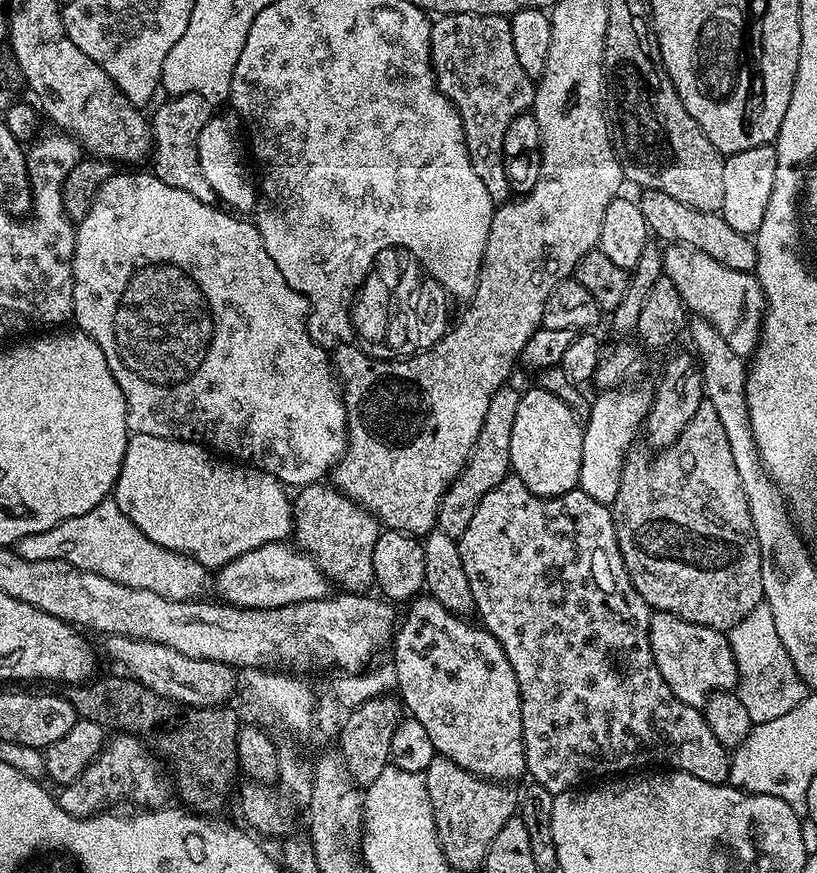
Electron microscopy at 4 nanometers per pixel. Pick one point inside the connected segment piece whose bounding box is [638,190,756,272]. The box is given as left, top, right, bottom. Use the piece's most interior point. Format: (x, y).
(676, 223)

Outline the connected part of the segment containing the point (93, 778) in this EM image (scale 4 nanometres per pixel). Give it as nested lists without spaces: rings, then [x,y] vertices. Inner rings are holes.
[[[116,734],[105,743],[92,764],[74,778],[74,782],[59,789],[58,799],[62,810],[75,816],[94,816],[109,806],[120,806],[123,800],[129,800],[132,806],[160,806],[165,803],[170,792],[170,776],[157,756],[145,741],[131,734]]]

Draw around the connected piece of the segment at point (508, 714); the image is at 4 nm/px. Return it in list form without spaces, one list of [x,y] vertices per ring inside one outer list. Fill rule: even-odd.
[[[421,594],[407,608],[408,613],[405,616],[403,613],[390,648],[390,663],[396,667],[398,696],[407,715],[426,726],[426,734],[430,734],[437,754],[450,758],[450,762],[458,762],[462,770],[470,770],[483,780],[516,782],[512,780],[525,775],[528,763],[522,738],[520,691],[506,650],[502,650],[487,628],[446,610],[433,596]]]

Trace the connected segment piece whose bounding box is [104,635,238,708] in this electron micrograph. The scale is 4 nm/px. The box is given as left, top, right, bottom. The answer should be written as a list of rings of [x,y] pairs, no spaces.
[[[109,635],[104,644],[108,656],[116,664],[121,664],[123,671],[131,679],[154,690],[154,694],[162,694],[162,698],[170,698],[179,704],[189,704],[192,708],[219,708],[227,705],[228,700],[238,688],[238,676],[231,664],[214,662],[206,658],[186,658],[186,654],[178,654],[178,650],[170,650],[170,646],[162,646],[149,640],[135,640],[129,636]]]

